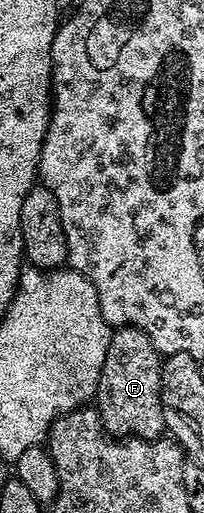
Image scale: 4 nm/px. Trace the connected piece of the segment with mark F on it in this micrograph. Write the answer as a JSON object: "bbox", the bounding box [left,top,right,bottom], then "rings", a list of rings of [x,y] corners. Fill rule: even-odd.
{"bbox":[96,326,167,440],"rings":[[[119,326],[111,333],[96,395],[96,409],[107,434],[115,438],[153,440],[167,433],[161,407],[162,364],[158,349],[142,330],[135,326]]]}

